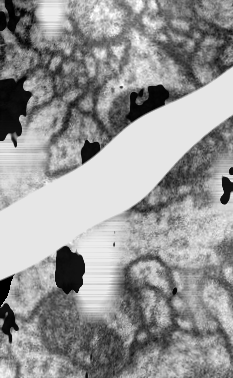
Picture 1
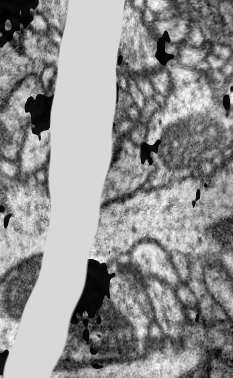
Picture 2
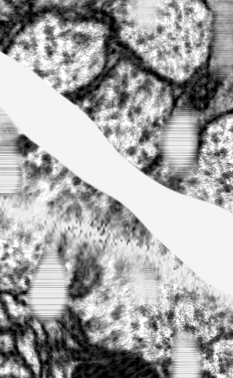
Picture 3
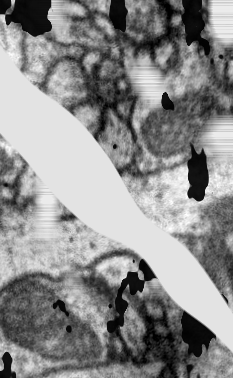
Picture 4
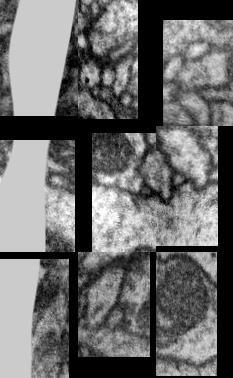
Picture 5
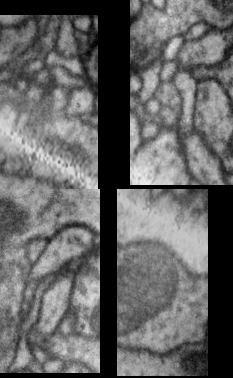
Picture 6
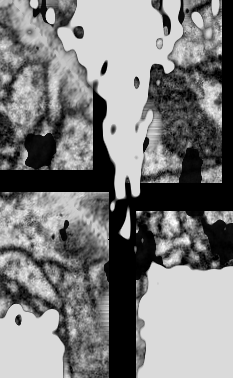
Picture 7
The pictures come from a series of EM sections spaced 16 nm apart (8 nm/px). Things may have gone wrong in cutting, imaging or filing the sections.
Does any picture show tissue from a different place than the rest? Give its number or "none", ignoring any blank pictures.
3

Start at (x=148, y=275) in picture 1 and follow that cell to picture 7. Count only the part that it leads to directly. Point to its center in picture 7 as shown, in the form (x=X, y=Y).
(x=16, y=266)

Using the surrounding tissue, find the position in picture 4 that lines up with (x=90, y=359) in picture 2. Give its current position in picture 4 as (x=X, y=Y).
(x=41, y=368)

